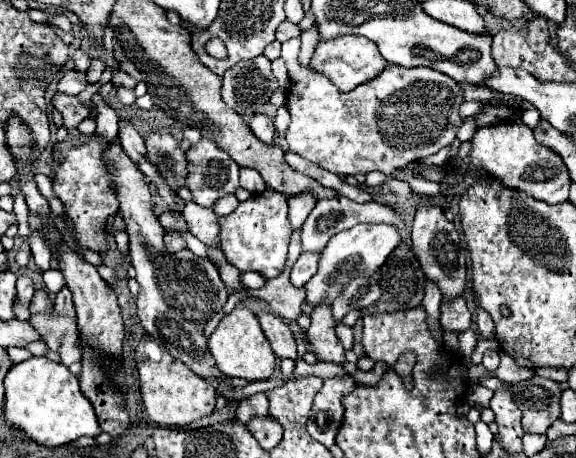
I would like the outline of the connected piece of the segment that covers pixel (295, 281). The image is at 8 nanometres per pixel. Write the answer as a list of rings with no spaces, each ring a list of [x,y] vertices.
[[[300,255],[298,261],[292,267],[292,285],[294,287],[302,287],[304,281],[308,281],[312,277],[312,273],[316,273],[316,265],[318,265],[318,255]]]

